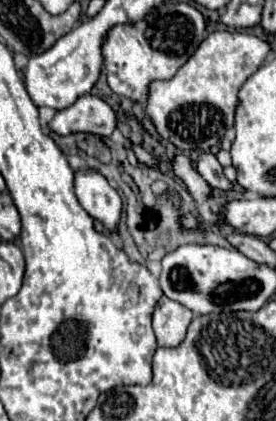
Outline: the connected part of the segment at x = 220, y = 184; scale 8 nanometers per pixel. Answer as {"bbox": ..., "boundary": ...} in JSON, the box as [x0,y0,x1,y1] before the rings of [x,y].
{"bbox":[196,153,232,191],"boundary":[[[200,153],[198,161],[196,161],[196,171],[208,181],[208,185],[228,191],[232,187],[232,183],[222,175],[222,165],[218,163],[218,159],[212,153]]]}

